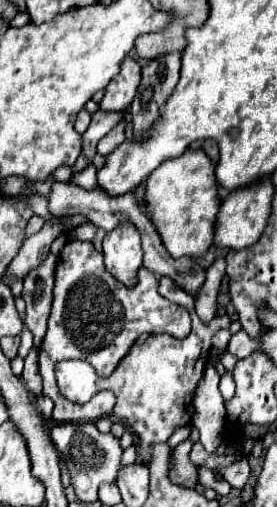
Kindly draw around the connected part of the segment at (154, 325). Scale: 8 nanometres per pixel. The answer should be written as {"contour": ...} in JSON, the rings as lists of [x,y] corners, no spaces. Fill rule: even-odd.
{"contour":[[[69,240],[65,244],[55,270],[49,326],[39,348],[39,374],[43,378],[43,394],[55,402],[51,422],[95,422],[103,416],[111,416],[115,406],[115,396],[111,392],[103,392],[87,404],[75,404],[63,398],[57,388],[57,380],[53,378],[53,368],[57,362],[71,358],[87,360],[99,376],[111,376],[111,372],[141,334],[167,332],[175,338],[185,338],[189,334],[189,312],[183,306],[175,306],[173,302],[161,298],[157,286],[159,278],[151,270],[143,268],[139,272],[139,284],[135,288],[127,288],[105,270],[103,254],[99,254],[91,242]]]}

